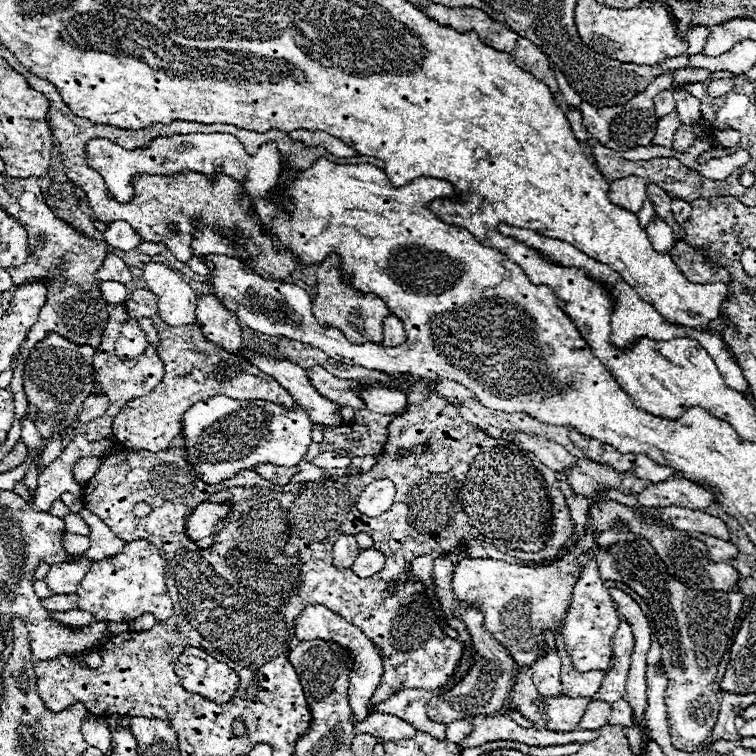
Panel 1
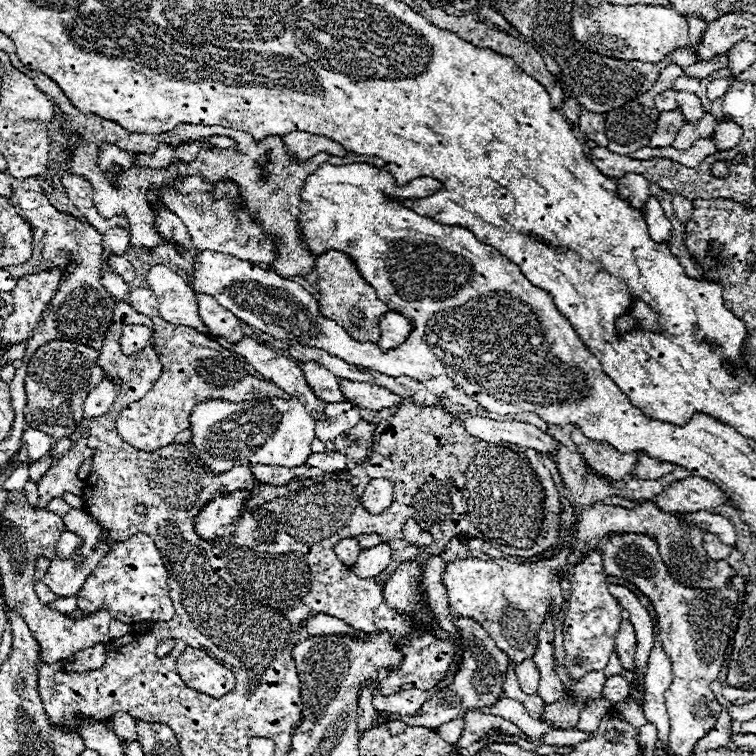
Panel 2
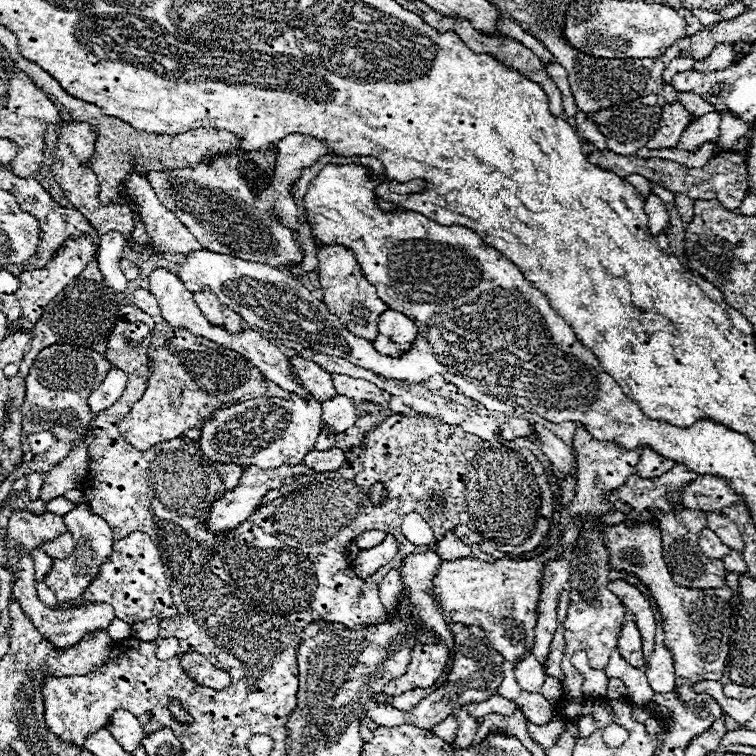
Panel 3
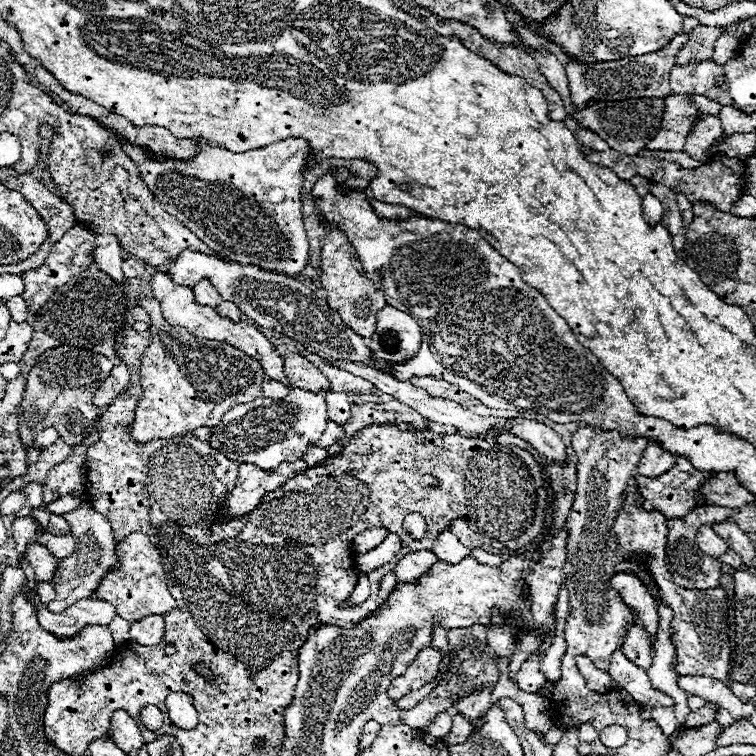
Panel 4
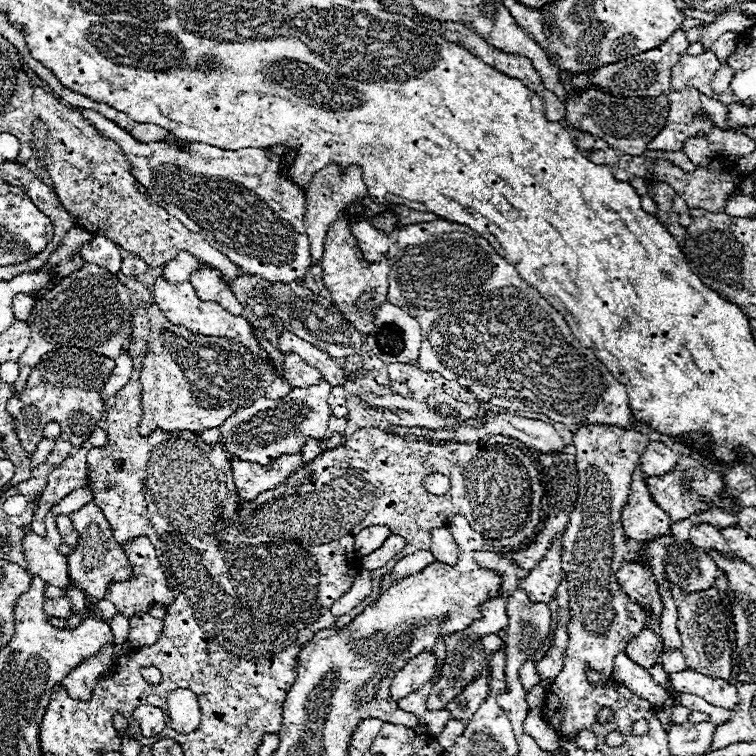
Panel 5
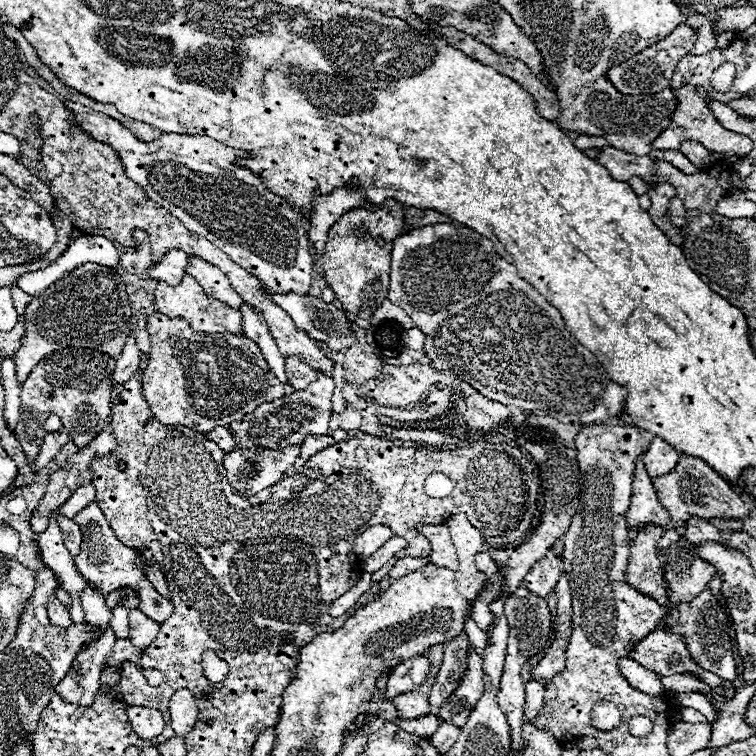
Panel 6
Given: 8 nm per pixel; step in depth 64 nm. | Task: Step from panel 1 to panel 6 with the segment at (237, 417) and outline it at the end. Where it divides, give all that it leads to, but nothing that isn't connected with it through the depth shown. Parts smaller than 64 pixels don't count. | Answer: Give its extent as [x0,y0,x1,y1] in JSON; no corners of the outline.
[230,370,334,450]

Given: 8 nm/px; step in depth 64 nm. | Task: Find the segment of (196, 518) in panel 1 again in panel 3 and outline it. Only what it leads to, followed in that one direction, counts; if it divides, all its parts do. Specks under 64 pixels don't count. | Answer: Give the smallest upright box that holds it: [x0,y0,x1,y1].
[208,464,312,532]

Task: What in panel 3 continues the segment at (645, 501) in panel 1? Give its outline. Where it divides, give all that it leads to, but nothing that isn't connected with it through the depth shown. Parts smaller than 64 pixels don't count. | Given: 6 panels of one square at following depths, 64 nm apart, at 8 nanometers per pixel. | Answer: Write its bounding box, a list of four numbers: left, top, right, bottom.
[672,476,744,510]

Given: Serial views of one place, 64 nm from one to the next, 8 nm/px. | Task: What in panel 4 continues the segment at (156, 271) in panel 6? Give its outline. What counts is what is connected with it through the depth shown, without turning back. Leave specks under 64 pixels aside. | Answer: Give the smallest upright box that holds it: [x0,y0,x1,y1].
[168,250,370,364]

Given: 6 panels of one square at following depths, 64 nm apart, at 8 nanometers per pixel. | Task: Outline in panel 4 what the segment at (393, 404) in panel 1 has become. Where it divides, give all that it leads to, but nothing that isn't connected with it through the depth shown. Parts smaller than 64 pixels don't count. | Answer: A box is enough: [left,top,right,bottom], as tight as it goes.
[300,346,380,394]

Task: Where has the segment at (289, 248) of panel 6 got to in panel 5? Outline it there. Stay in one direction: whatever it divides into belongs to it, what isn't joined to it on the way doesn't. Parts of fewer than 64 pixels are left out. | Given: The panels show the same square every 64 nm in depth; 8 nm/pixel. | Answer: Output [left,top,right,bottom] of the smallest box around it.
[78,110,312,284]

